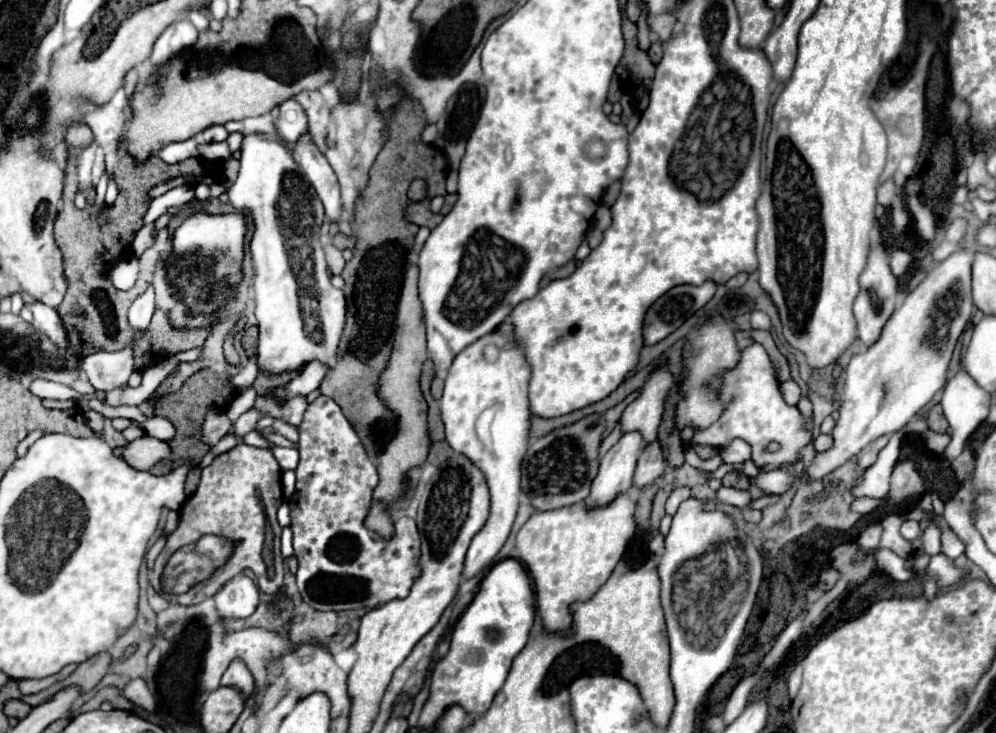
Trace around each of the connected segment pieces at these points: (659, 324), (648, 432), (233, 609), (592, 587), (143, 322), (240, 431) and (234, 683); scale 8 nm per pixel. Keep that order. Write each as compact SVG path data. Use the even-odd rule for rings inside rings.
M707 280L701 286L675 286L667 294L657 298L645 314L645 346L653 346L675 332L689 316L693 316L713 298L715 288L715 282Z
M657 368L643 386L643 392L633 400L621 416L621 434L639 432L643 436L643 448L657 440L657 428L663 416L663 402L673 384L673 376L667 368Z
M235 576L213 598L221 618L247 618L259 604L259 590L251 578Z
M621 494L605 508L587 510L583 504L573 504L559 510L535 512L523 524L517 534L517 552L525 566L529 564L537 612L549 634L567 634L571 630L571 602L585 602L607 582L635 534L633 512L635 502L627 494Z
M149 282L147 290L133 302L133 306L129 310L129 324L131 324L131 328L135 328L137 338L149 326L153 310L155 310L155 290Z
M255 408L243 413L233 425L233 429L236 435L244 436L247 432L253 430L257 422L267 416L267 414L255 410Z
M233 660L221 678L221 686L237 688L243 694L243 698L247 700L253 694L253 676L241 660Z

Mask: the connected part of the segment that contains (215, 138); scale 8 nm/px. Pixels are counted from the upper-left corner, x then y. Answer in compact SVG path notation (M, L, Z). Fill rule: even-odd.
M211 126L205 132L201 132L201 142L223 142L229 136L229 132L223 126Z

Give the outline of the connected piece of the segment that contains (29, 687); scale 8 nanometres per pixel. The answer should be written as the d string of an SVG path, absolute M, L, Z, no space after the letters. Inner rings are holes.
M49 676L47 680L45 678L43 680L19 680L17 684L19 684L19 690L21 692L41 692L43 688L51 686L55 680L57 680L55 676Z

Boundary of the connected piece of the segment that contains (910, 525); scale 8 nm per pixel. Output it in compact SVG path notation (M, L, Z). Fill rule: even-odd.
M915 520L903 522L903 524L901 524L901 536L903 536L905 540L915 540L915 538L919 538L919 536L921 536L919 522L915 522Z

